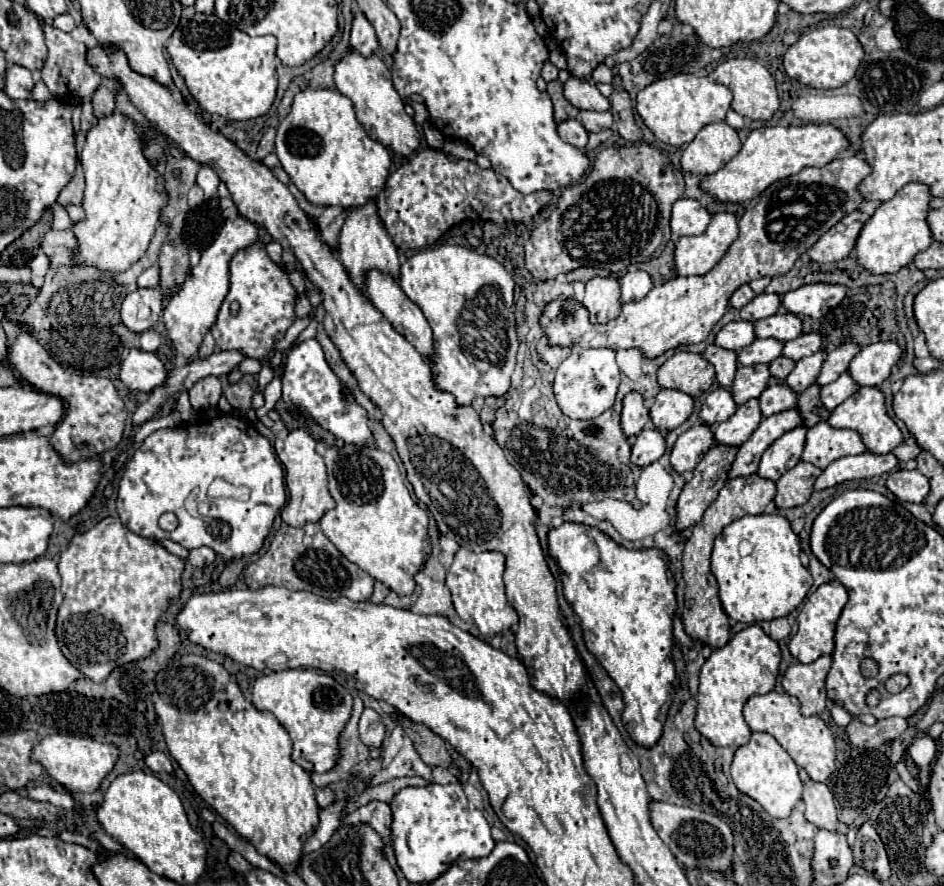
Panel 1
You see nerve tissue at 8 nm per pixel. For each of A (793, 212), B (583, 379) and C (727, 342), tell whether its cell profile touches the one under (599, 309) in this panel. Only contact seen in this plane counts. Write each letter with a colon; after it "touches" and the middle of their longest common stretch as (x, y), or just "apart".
A: touches (599, 322)
B: apart
C: apart

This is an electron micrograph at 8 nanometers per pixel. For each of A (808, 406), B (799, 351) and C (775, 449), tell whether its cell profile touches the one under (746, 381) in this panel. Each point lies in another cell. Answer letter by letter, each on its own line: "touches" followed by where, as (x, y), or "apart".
A: apart
B: apart
C: apart

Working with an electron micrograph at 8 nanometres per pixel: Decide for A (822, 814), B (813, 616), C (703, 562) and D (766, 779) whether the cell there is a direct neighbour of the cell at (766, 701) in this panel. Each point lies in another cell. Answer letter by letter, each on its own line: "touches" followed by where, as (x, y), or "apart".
A: touches (818, 782)
B: apart
C: apart
D: touches (778, 744)

